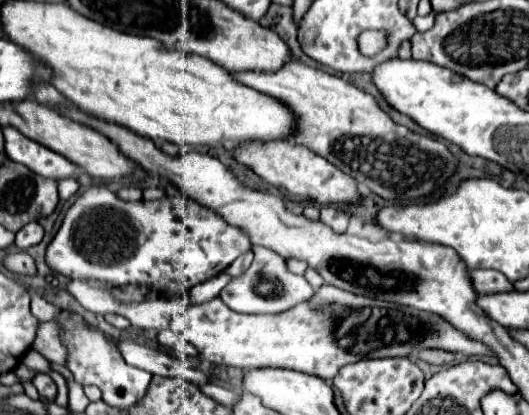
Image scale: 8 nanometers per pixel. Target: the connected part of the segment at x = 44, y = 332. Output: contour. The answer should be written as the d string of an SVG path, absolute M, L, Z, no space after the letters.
M54 321L41 322L38 327L38 337L32 343L32 349L36 349L40 355L44 355L50 363L64 365L66 363L66 347L60 339L60 325Z

